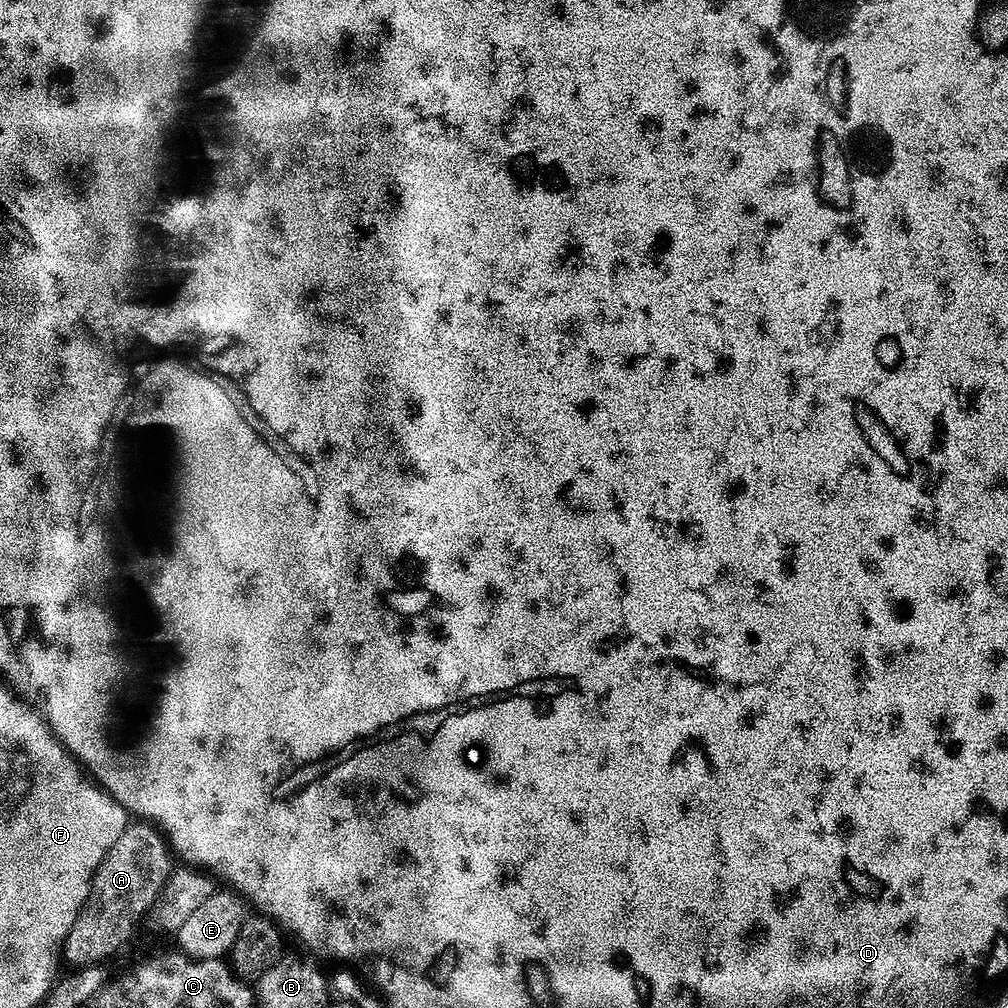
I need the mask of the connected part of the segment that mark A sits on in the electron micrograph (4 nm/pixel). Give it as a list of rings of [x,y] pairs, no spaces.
[[[132,822],[129,828],[117,831],[114,844],[104,850],[104,857],[92,879],[88,900],[82,906],[74,926],[70,926],[70,934],[62,945],[63,963],[72,965],[73,969],[90,968],[103,965],[128,939],[136,928],[136,923],[147,917],[153,902],[160,897],[164,890],[164,883],[168,880],[166,870],[173,870],[174,856],[168,847],[159,828],[147,822]]]

